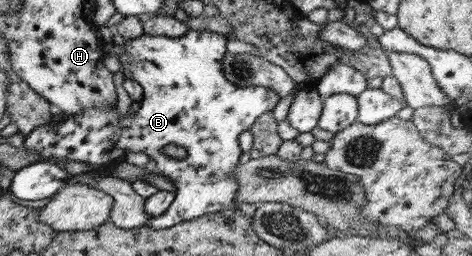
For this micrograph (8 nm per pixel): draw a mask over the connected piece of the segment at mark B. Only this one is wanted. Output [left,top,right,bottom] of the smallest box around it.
[22,29,279,230]

